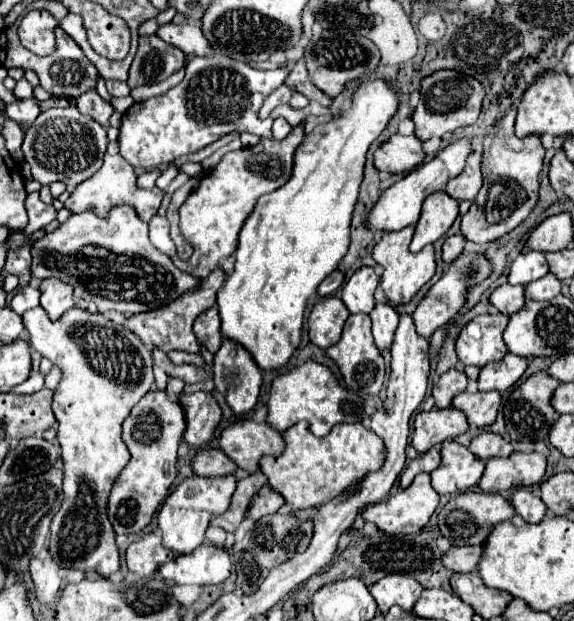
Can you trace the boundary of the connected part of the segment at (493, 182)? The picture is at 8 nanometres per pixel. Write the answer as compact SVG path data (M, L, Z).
M515 111L497 121L483 143L483 187L471 209L461 217L461 233L473 243L489 243L511 233L527 219L539 201L539 179L543 171L545 149L539 137L519 139L515 135Z

